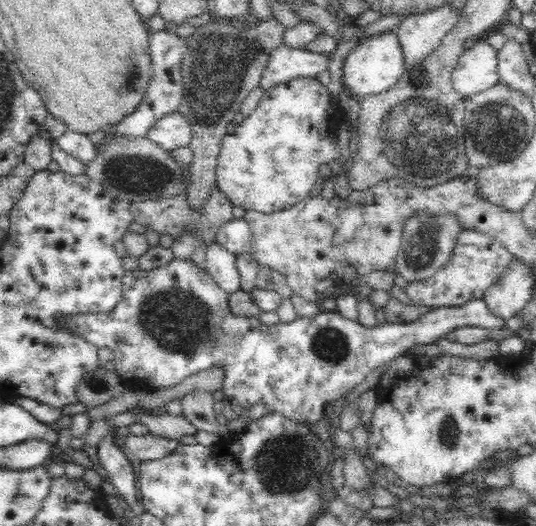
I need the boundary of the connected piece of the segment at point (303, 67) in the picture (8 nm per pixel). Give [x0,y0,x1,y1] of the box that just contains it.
[259,44,334,91]

